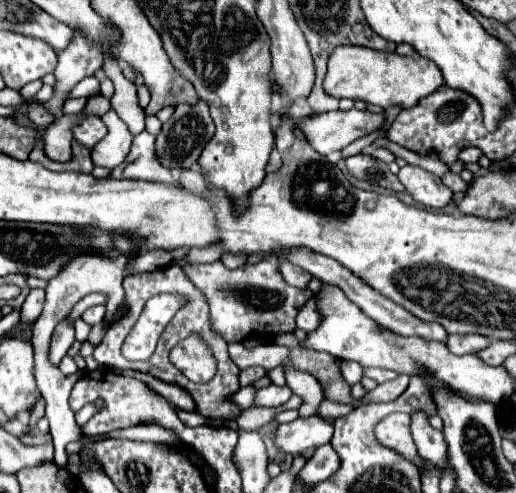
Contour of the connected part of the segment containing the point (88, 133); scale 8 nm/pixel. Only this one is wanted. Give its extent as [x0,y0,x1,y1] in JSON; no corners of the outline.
[72,115,106,151]

